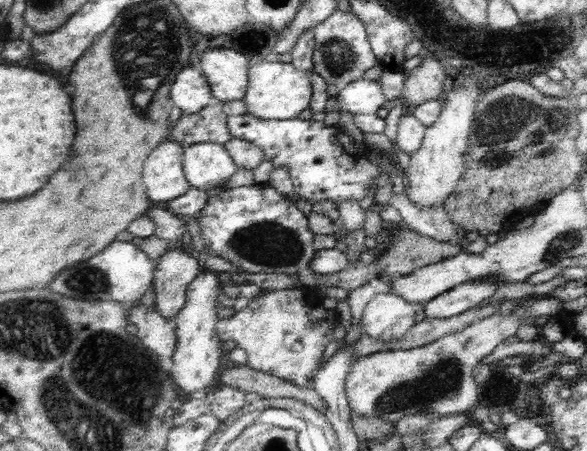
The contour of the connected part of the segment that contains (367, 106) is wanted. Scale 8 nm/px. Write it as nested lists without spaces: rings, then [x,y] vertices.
[[[365,78],[348,83],[337,99],[340,109],[352,114],[376,114],[386,101],[378,80]]]

